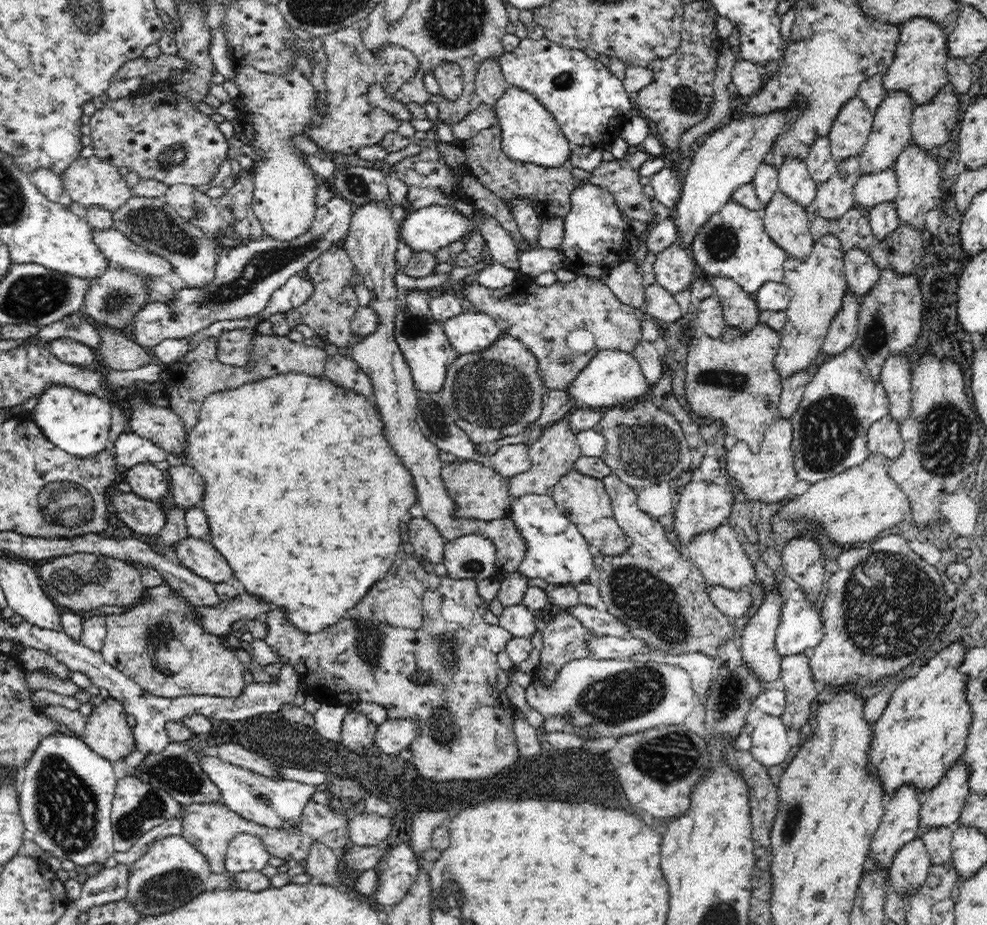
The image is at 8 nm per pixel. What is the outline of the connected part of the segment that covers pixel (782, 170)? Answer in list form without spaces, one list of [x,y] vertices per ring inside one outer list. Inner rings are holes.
[[[788,157],[779,168],[778,188],[780,192],[788,195],[801,207],[807,208],[813,204],[818,185],[812,180],[806,161]]]

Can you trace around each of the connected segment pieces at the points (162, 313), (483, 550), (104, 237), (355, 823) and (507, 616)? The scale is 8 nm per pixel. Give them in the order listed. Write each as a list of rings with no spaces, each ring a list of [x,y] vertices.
[[[334,194],[324,206],[316,209],[310,228],[298,238],[279,241],[262,236],[260,239],[223,248],[217,256],[218,264],[212,282],[176,290],[174,302],[170,304],[157,300],[146,302],[136,312],[128,334],[144,348],[153,347],[164,339],[189,338],[218,320],[236,320],[257,315],[266,308],[272,293],[284,286],[291,276],[307,268],[332,245],[341,244],[348,236],[354,209],[350,201]]]
[[[462,535],[457,540],[447,541],[441,562],[446,566],[450,578],[486,580],[486,578],[494,575],[495,554],[495,543],[488,539],[487,536]]]
[[[113,227],[102,230],[93,229],[93,241],[110,264],[120,264],[124,268],[133,268],[144,276],[160,278],[174,271],[168,260],[137,245]]]
[[[364,811],[349,822],[349,840],[360,846],[376,846],[388,838],[392,824],[386,815]]]
[[[524,604],[504,607],[499,616],[499,625],[502,629],[510,631],[516,638],[528,638],[535,641],[540,633],[536,633],[536,617],[533,611]]]

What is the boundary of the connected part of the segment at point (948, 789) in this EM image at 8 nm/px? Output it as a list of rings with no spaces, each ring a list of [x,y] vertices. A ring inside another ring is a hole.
[[[958,762],[947,770],[936,786],[923,794],[917,838],[930,830],[953,828],[970,793],[967,768],[964,762]]]

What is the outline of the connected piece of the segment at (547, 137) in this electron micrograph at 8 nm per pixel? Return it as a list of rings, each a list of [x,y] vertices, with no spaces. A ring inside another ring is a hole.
[[[509,85],[494,107],[497,124],[501,128],[501,147],[510,160],[546,168],[569,164],[573,145],[564,136],[552,114],[532,93]]]

